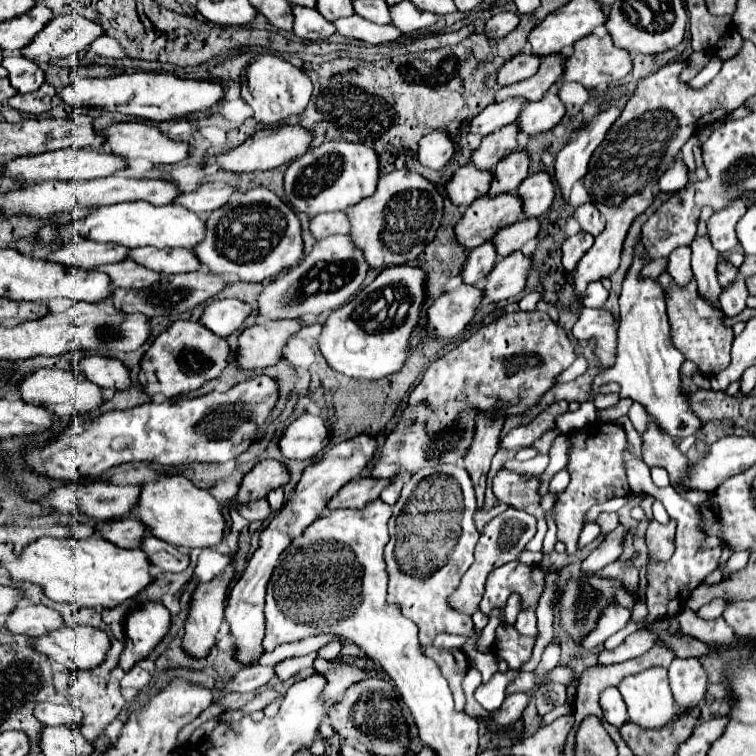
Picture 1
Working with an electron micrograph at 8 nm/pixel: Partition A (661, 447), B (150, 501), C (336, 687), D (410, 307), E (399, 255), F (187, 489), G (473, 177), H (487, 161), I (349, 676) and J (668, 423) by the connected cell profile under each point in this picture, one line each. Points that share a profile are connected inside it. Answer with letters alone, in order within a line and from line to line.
A
B F
C I
D
E
G
H
J

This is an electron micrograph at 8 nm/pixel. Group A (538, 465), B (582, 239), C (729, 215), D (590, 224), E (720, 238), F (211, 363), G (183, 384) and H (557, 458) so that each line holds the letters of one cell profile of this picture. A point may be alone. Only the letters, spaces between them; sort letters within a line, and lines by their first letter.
A
B
C E
D
F G
H

